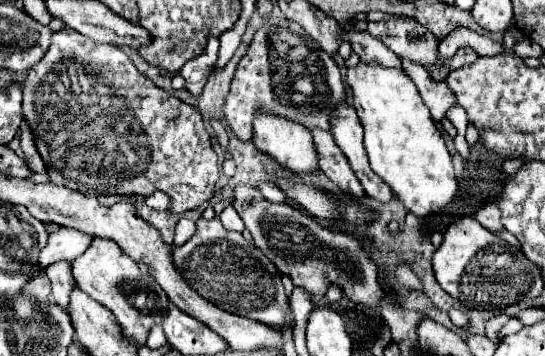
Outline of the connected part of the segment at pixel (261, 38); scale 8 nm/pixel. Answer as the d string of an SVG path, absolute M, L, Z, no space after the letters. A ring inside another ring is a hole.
M265 17L235 71L223 113L229 129L239 139L251 141L255 109L267 109L285 119L293 119L307 129L321 127L329 131L329 115L333 113L333 105L339 101L345 101L345 87L333 57L325 55L325 51L321 51L321 47L317 47L317 43L313 43L313 39L309 39L301 27L297 27L297 23L281 17ZM273 47L307 47L307 51L291 55L289 61L281 61L281 51Z

